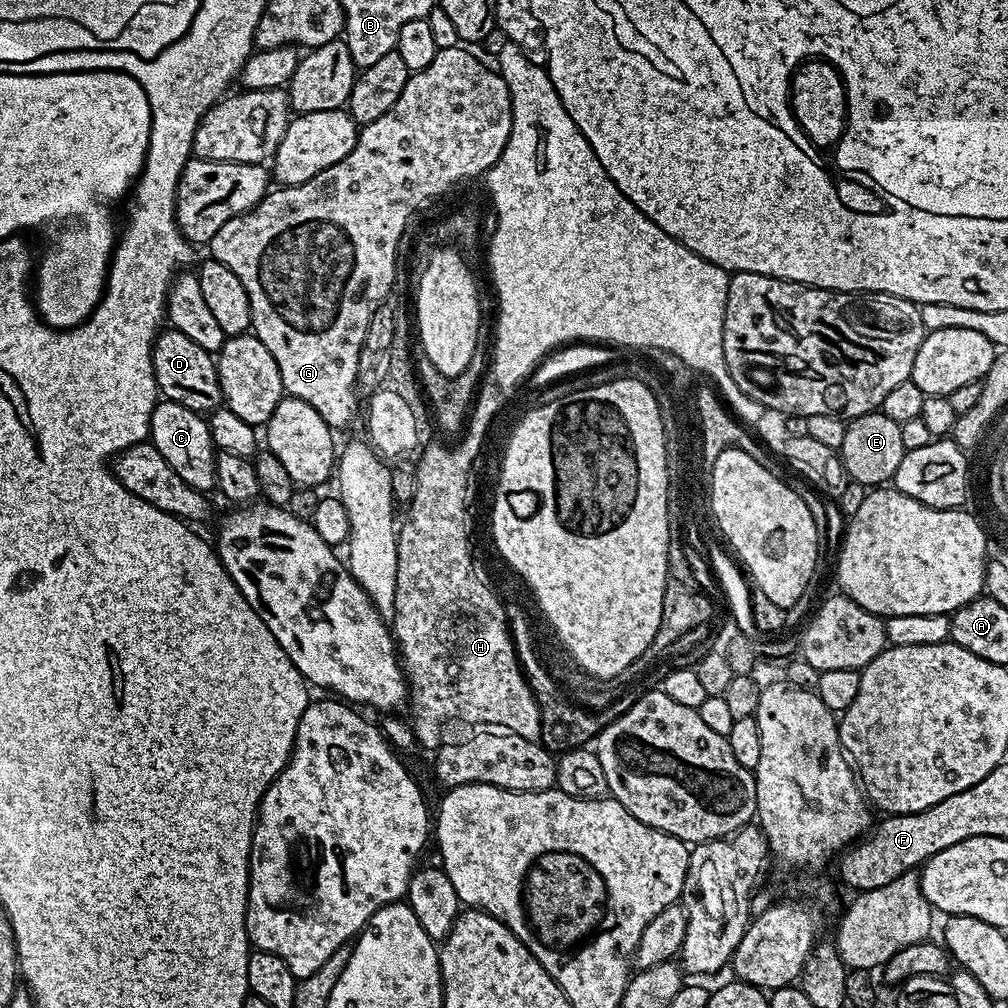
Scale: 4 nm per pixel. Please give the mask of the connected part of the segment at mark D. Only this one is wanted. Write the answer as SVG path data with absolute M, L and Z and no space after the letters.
M169 327L157 335L152 343L152 369L156 387L163 399L173 400L201 414L211 414L221 407L224 395L220 389L213 353L202 350L198 342L186 338L186 334L178 329Z

